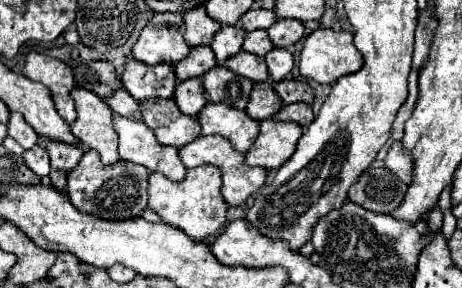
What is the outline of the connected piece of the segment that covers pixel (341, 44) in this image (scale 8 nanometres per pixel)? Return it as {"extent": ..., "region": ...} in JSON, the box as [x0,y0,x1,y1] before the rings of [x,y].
{"extent":[299,29,363,83],"region":[[[317,29],[313,31],[301,51],[299,71],[305,79],[313,79],[317,83],[335,83],[339,77],[355,73],[363,67],[363,57],[353,45],[353,35],[349,31],[333,31],[333,29]]]}

